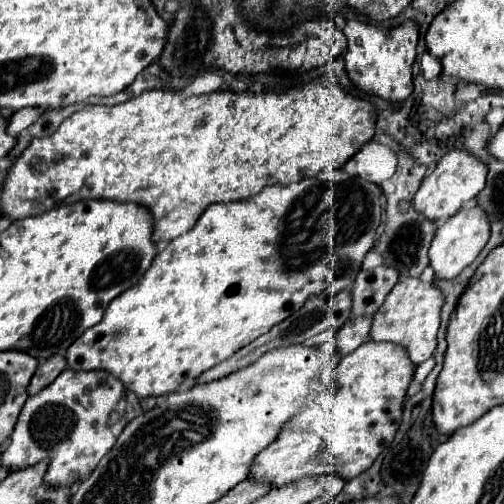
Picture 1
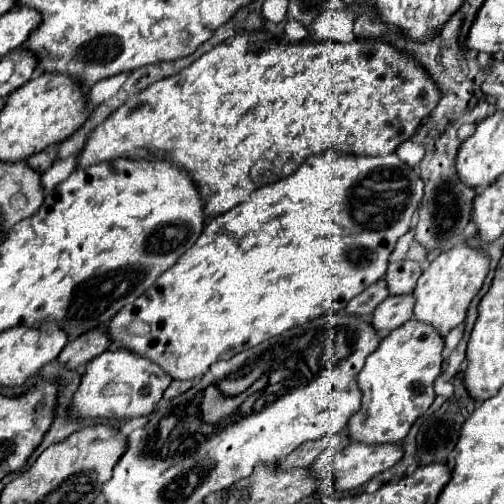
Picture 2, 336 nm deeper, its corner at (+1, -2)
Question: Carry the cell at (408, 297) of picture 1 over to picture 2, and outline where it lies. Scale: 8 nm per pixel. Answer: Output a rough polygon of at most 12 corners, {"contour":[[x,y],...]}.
{"contour":[[466,242],[422,272],[414,318],[442,336],[464,320],[490,256]]}

